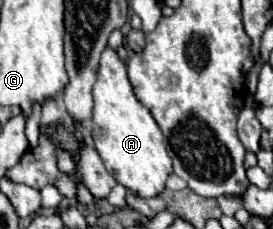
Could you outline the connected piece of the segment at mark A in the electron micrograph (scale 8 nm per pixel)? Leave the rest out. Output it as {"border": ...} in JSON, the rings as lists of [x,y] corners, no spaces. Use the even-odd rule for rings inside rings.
{"border":[[[110,47],[104,49],[98,67],[98,81],[94,85],[94,117],[92,139],[110,175],[128,191],[142,199],[158,197],[172,173],[172,159],[166,155],[162,131],[150,111],[136,99],[126,75],[126,65]]]}

